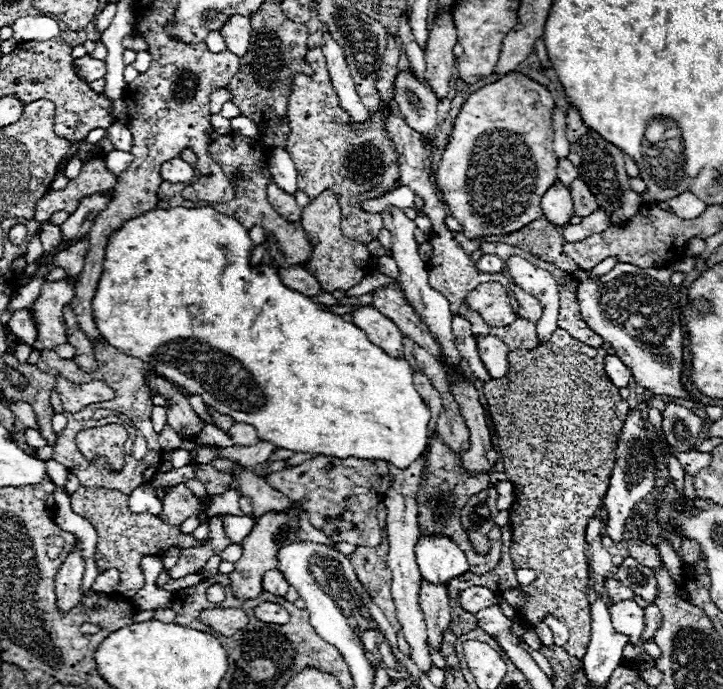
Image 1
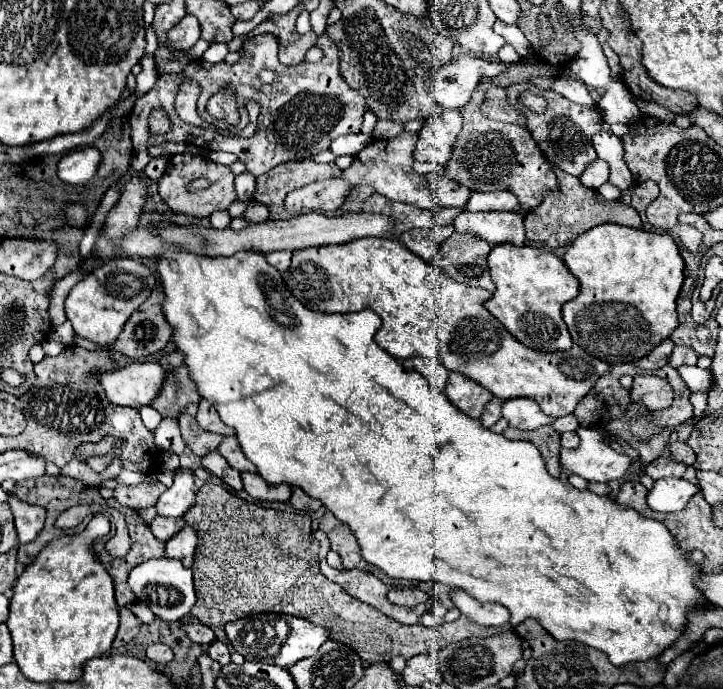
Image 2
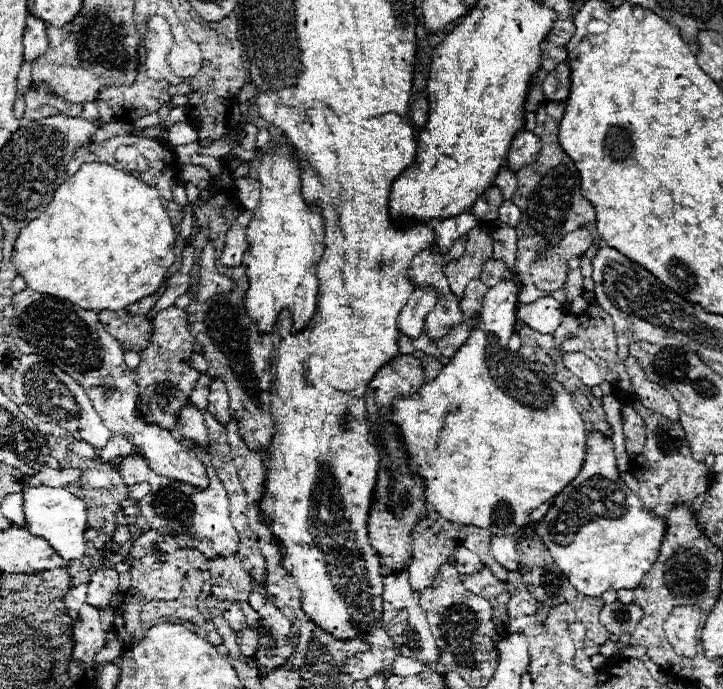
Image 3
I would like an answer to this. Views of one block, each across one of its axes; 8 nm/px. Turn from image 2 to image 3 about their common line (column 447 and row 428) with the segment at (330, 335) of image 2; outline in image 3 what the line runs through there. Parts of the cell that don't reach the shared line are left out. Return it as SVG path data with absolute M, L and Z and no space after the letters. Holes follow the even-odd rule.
M504 280L498 286L490 288L486 292L484 308L480 312L480 326L472 330L470 338L458 348L458 352L440 370L440 374L432 382L424 382L416 394L400 396L392 404L392 420L394 420L394 426L398 428L398 434L402 436L406 456L410 460L410 470L414 472L414 476L422 476L422 480L426 480L426 502L428 502L428 506L434 508L442 518L446 518L450 522L466 524L466 526L478 526L478 528L488 530L494 536L512 536L516 530L520 530L526 524L528 516L540 504L544 504L548 498L560 494L562 488L578 476L578 472L584 464L584 458L586 458L586 428L584 428L584 420L582 420L580 412L574 408L572 394L560 382L556 382L552 376L546 376L546 372L540 370L538 364L528 362L518 352L508 350L508 340L514 334L514 324L516 324L516 314L514 314L516 312L516 292L518 290L516 290L512 280Z

